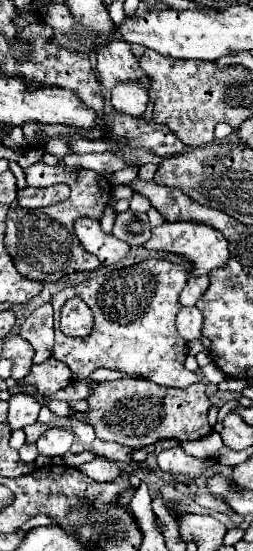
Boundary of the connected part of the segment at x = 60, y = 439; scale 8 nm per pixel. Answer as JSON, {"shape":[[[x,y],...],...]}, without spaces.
{"shape":[[[50,428],[44,434],[40,434],[36,448],[42,456],[54,458],[54,456],[62,456],[70,450],[74,442],[74,432],[66,430],[66,428]]]}

